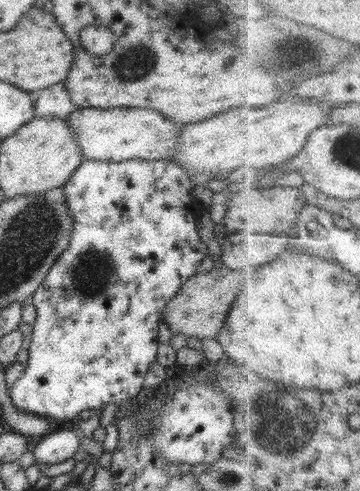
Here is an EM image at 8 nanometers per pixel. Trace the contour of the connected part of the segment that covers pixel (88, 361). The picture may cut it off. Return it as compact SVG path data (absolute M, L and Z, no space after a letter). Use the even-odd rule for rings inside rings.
M84 160L72 173L66 184L63 184L65 204L69 208L69 215L73 226L69 236L68 248L56 259L50 267L44 282L34 291L29 301L35 306L37 315L33 322L33 334L28 349L28 364L24 373L9 390L12 404L18 411L32 412L38 416L54 418L54 420L72 420L82 410L97 411L103 409L107 404L115 404L119 407L126 407L135 402L146 392L142 387L144 376L148 367L156 361L156 349L158 348L158 322L161 312L165 309L166 303L180 287L191 276L200 271L200 262L209 256L209 250L198 235L196 227L196 214L194 209L200 206L200 201L191 195L191 188L194 183L184 169L172 160L125 160L114 162L106 160Z

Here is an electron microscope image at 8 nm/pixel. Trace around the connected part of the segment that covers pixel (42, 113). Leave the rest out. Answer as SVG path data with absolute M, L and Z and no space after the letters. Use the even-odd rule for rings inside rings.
M64 82L34 92L34 116L36 118L67 117L78 109L70 100Z

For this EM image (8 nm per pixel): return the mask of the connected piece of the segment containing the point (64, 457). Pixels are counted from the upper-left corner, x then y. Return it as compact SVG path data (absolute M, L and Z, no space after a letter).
M65 429L43 435L42 440L31 449L36 465L44 463L55 468L58 464L72 459L81 448L79 434Z

